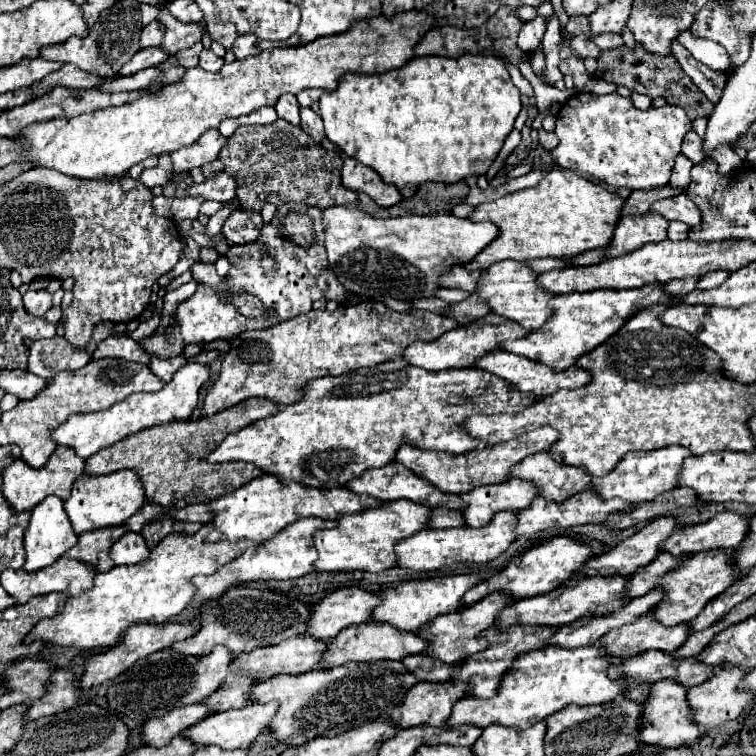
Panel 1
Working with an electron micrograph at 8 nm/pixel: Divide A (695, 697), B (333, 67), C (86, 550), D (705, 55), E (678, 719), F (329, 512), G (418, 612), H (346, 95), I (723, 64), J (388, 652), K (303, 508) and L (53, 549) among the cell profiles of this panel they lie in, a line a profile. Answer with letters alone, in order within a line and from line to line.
A
B
C
D I
E
F K
G
H
J
L

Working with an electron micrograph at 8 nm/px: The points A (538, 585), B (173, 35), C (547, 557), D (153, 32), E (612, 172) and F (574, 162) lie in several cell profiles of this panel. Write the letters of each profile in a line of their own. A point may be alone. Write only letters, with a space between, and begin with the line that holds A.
A C
B
D
E F

